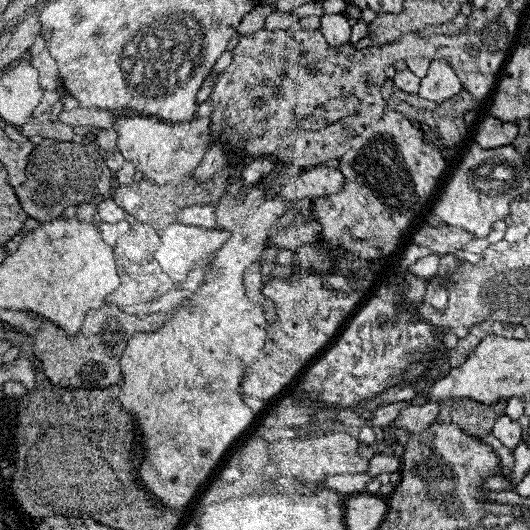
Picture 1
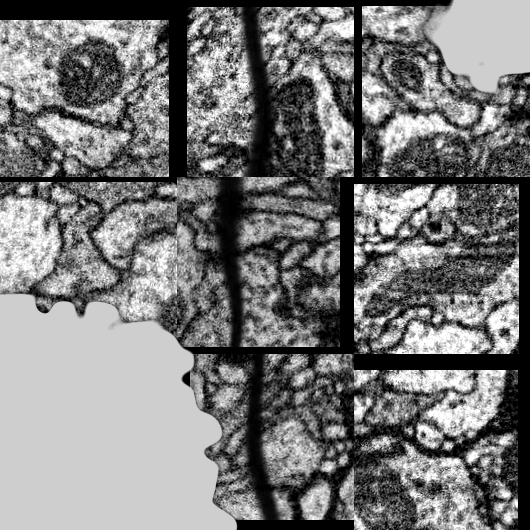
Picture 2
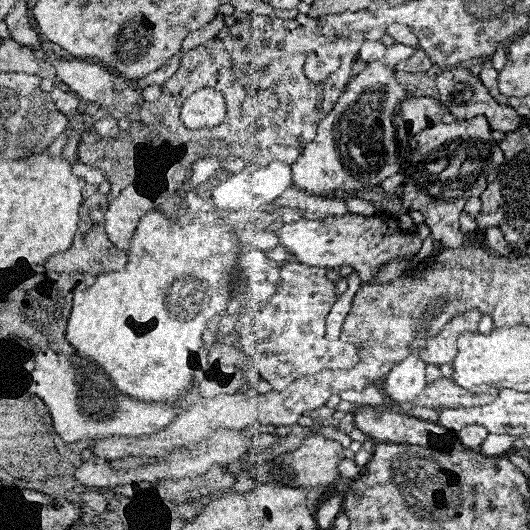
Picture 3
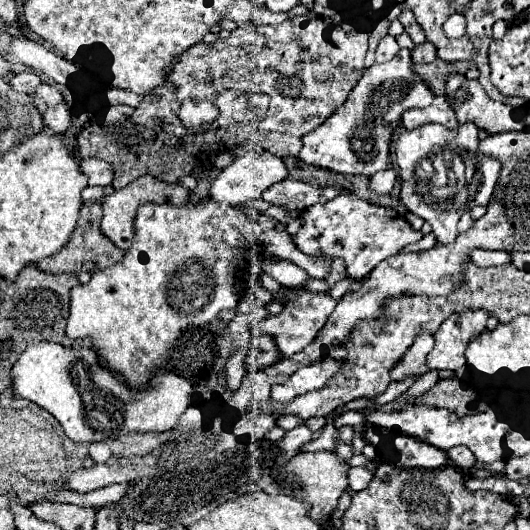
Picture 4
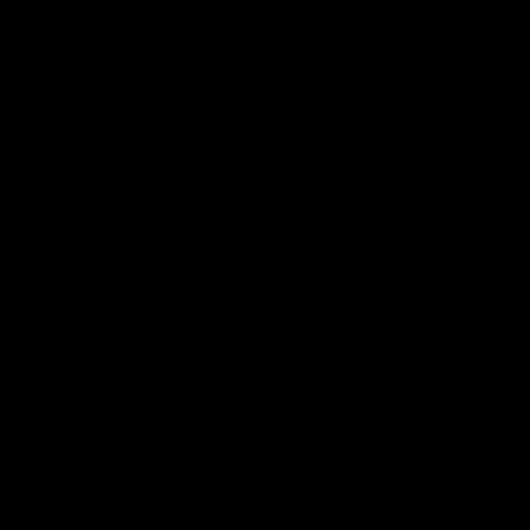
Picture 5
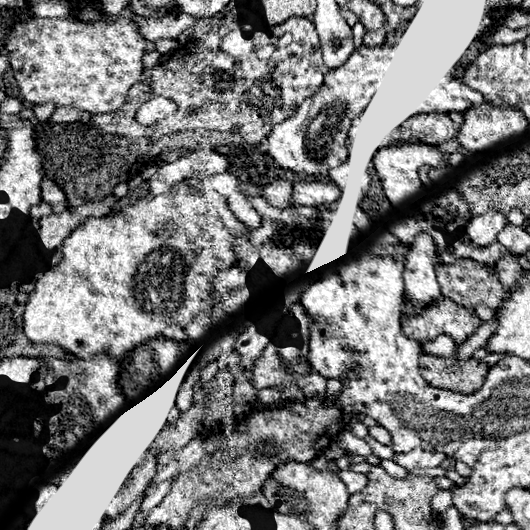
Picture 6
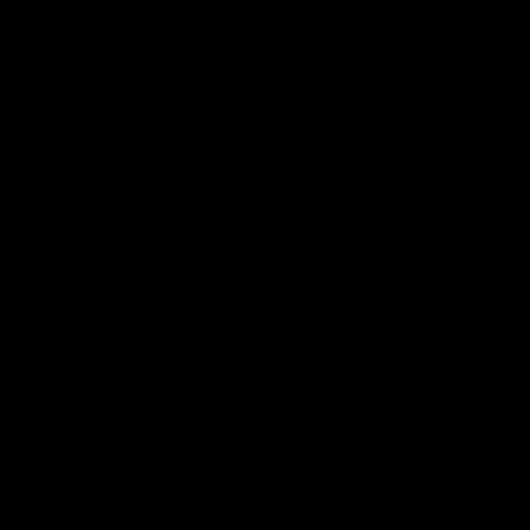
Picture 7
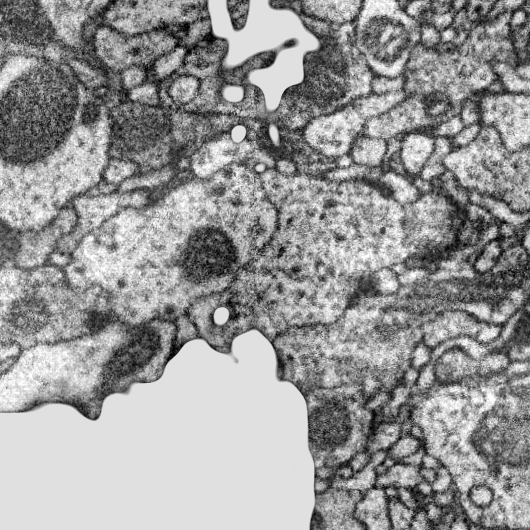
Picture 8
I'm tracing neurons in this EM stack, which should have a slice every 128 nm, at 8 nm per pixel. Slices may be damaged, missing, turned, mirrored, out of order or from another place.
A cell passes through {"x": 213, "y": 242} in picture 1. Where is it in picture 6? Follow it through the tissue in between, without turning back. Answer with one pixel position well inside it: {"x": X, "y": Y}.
{"x": 54, "y": 227}

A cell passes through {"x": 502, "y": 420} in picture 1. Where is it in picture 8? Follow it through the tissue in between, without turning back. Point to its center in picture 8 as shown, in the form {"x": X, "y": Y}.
{"x": 405, "y": 476}

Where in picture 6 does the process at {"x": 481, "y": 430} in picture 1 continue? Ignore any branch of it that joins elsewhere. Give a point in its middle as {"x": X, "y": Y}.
{"x": 464, "y": 376}

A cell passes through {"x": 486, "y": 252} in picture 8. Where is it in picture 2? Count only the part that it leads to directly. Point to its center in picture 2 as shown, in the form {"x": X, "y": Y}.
{"x": 354, "y": 406}

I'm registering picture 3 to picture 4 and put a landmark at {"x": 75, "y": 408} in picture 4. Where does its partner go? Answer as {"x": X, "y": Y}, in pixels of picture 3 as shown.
{"x": 68, "y": 403}

